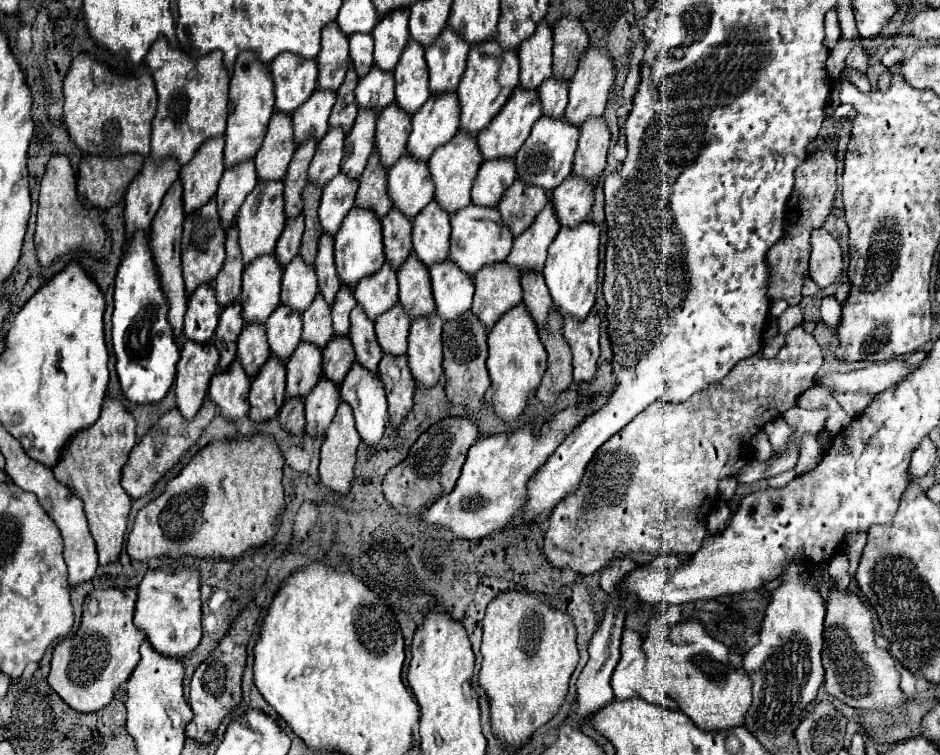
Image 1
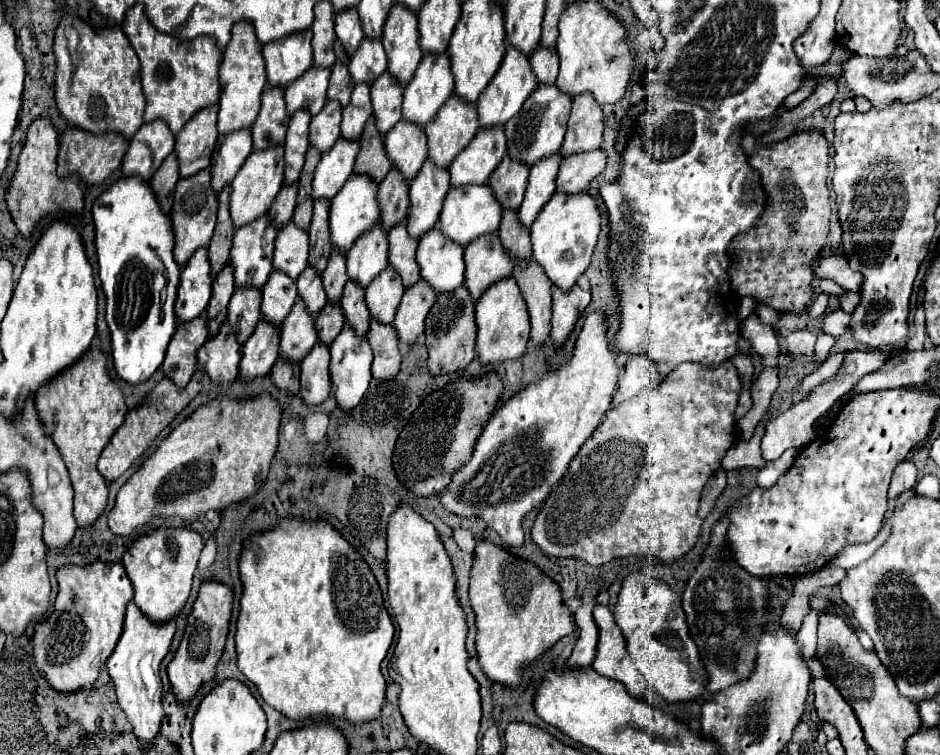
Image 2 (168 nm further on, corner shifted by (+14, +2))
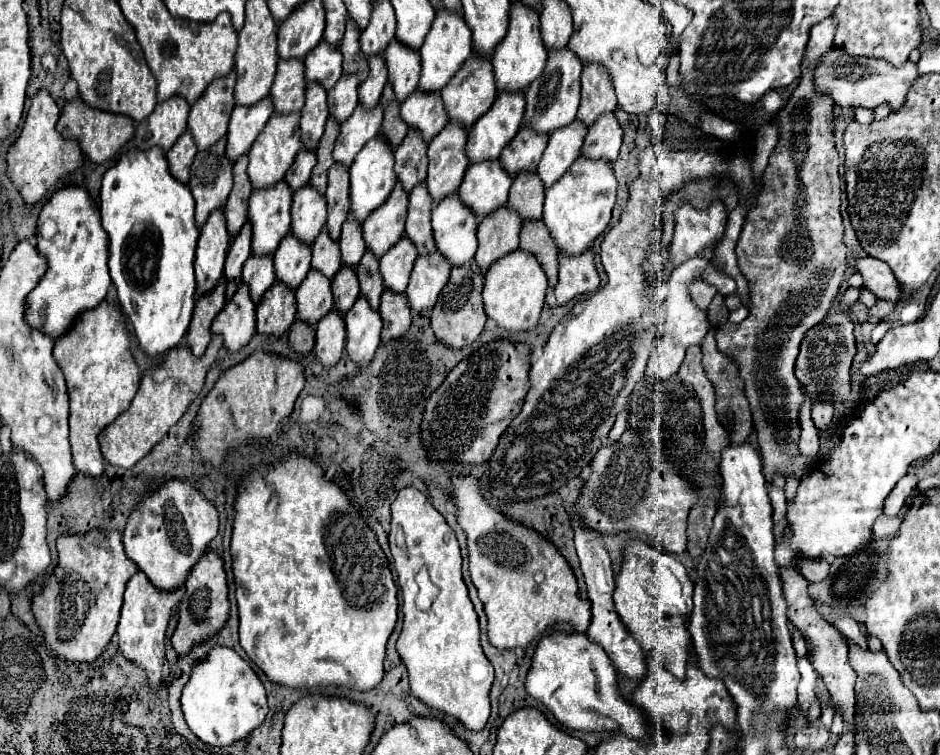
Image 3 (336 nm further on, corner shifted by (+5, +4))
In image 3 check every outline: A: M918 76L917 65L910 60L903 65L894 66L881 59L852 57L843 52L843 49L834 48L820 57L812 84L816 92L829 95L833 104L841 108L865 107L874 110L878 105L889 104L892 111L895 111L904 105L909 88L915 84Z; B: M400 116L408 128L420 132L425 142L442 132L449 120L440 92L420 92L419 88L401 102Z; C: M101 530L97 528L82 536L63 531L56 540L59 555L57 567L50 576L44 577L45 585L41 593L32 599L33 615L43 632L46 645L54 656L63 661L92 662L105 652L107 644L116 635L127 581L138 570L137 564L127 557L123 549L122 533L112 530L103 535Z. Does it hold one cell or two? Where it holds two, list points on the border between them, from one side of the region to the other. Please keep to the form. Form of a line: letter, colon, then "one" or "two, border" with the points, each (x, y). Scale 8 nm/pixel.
A: one
B: one
C: one

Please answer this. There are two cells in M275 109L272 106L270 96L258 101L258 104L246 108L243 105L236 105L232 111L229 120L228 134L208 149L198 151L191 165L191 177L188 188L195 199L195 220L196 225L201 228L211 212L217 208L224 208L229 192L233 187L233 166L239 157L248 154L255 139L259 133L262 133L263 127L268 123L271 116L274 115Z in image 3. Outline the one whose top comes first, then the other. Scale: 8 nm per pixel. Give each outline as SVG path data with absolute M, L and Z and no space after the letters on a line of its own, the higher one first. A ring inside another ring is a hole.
M270 96L258 101L258 104L246 108L236 105L229 120L228 134L226 135L227 158L235 162L239 157L248 154L259 133L268 123L275 109Z
M224 136L208 149L198 151L191 165L188 188L195 199L196 225L201 228L211 212L224 208L233 187L234 162L227 158Z

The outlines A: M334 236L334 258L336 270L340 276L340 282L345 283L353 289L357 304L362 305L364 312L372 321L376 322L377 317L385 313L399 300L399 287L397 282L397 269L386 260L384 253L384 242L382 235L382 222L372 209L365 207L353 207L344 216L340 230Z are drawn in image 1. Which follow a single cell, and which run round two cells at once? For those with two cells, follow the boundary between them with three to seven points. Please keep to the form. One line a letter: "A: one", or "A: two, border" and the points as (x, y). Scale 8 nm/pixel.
A: two, border (385, 259), (374, 272), (359, 280), (354, 289)

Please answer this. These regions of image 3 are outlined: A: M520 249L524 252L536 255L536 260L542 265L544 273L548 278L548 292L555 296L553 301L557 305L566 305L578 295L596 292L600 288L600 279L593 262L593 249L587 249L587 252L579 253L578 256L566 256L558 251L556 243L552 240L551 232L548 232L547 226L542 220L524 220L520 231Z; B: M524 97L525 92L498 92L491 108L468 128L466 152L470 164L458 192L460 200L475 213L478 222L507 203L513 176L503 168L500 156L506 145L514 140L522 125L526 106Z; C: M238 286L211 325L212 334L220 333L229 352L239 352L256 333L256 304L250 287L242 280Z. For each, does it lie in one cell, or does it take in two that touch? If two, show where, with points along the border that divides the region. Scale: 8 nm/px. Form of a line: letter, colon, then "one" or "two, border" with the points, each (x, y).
A: two, border (560, 253), (557, 256), (557, 279), (552, 288), (552, 294)
B: two, border (499, 160), (487, 159), (479, 163), (470, 164)
C: one

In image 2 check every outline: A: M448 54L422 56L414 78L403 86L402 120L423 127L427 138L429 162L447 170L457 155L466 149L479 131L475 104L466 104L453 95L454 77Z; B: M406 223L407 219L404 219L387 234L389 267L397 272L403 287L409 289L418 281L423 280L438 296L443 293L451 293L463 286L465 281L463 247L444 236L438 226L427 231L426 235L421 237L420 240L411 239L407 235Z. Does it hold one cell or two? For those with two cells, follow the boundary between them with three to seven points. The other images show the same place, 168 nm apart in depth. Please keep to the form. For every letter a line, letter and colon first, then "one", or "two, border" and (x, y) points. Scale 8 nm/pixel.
A: two, border (452, 93), (439, 110), (424, 127)
B: two, border (419, 240), (414, 257), (419, 267), (419, 277), (421, 279)

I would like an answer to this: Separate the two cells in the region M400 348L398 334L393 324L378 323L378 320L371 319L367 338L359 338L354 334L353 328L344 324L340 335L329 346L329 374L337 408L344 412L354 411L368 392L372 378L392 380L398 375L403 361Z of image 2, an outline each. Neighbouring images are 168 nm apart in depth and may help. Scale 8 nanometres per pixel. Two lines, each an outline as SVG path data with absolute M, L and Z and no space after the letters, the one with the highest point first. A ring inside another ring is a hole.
M371 319L367 341L372 349L372 378L376 380L392 380L398 375L403 358L400 355L398 334L393 324L378 323Z
M344 324L340 335L331 342L329 350L329 374L335 403L342 411L352 412L368 392L372 380L371 367L374 360L372 349L367 338L359 338L354 334L353 328Z

